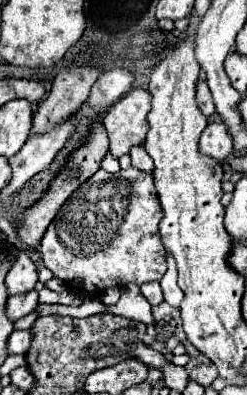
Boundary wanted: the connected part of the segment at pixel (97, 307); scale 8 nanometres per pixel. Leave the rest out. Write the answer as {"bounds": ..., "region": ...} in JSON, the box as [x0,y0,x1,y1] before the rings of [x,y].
{"bounds":[36,296,106,318],"region":[[[86,296],[82,304],[79,306],[66,306],[59,304],[48,305],[39,303],[36,309],[40,316],[57,314],[76,318],[86,318],[90,315],[106,313],[106,306],[104,306],[101,301],[97,301],[96,298],[89,298],[89,296]]]}

